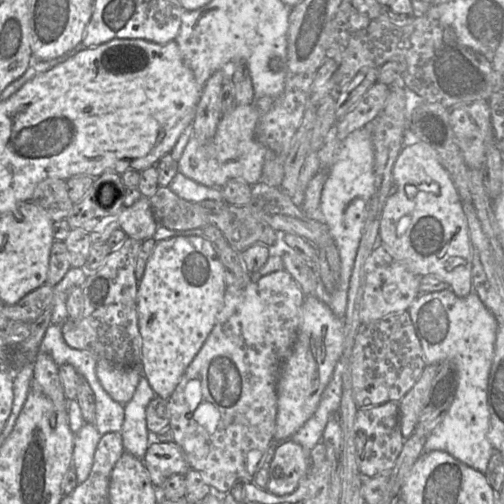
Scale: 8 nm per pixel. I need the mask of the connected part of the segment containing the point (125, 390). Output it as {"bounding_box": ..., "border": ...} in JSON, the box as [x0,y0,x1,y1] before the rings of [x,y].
{"bounding_box":[96,359,142,405],"border":[[[98,359],[96,375],[109,396],[116,402],[125,405],[133,397],[139,380],[142,377],[140,367],[116,367],[107,360]]]}

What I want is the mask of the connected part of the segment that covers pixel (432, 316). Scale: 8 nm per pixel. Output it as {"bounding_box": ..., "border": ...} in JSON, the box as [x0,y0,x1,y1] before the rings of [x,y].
{"bounding_box":[408,288,497,473],"border":[[[451,288],[420,293],[408,312],[426,365],[440,365],[445,361],[452,361],[458,370],[455,399],[444,420],[427,437],[423,453],[445,451],[485,473],[495,450],[488,439],[488,382],[495,354],[497,320],[475,291],[471,291],[466,297],[458,297]]]}

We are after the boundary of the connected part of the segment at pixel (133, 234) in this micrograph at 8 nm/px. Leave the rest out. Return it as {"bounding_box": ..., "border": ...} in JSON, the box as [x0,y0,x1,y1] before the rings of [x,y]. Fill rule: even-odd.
{"bounding_box":[117,196,159,241],"border":[[[144,196],[132,206],[124,207],[117,216],[117,222],[127,237],[139,241],[151,239],[159,226],[154,217],[149,198]]]}

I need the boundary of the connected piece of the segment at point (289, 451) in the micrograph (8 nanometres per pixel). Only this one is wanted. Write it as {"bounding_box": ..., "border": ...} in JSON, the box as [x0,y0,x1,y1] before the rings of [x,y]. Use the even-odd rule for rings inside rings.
{"bounding_box":[266,439,310,496],"border":[[[290,439],[276,443],[266,491],[276,496],[291,494],[309,469],[310,453],[305,454],[299,444]]]}

